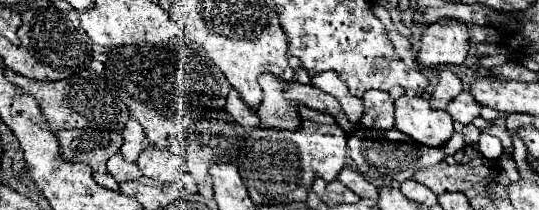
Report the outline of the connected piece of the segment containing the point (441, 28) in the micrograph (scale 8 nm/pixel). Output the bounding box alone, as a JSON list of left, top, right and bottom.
[417,19,469,67]

